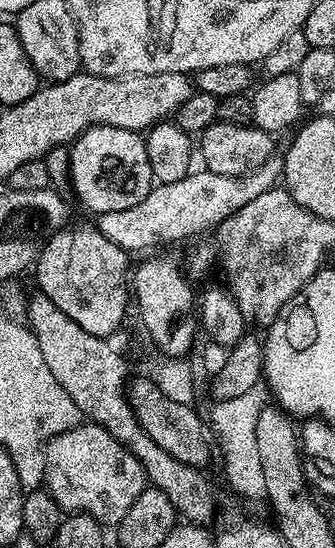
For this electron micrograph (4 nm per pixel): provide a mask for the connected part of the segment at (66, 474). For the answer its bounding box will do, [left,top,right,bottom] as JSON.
[43,423,148,526]

